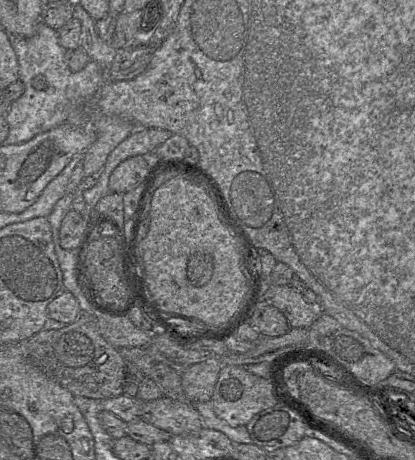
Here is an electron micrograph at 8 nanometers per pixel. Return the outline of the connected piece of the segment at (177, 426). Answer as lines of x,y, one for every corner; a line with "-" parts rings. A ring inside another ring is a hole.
167,396
142,402
140,418
171,436
197,432
204,427
193,403
183,403

